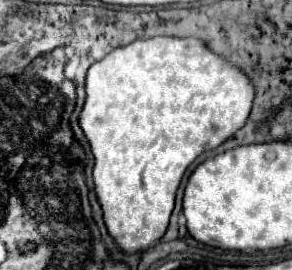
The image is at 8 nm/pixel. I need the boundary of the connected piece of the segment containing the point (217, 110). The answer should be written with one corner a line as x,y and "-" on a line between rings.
152,37
136,39
96,61
88,69
84,91
86,101
78,123
94,153
92,179
104,225
120,251
142,253
164,237
184,171
196,157
222,145
246,123
254,87
240,69
214,55
198,39

